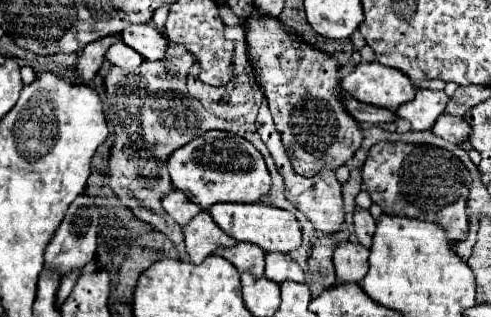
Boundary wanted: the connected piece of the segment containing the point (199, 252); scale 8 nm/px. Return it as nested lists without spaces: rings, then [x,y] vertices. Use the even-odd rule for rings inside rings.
[[[208,211],[198,213],[182,231],[186,241],[186,251],[194,265],[200,265],[206,257],[214,255],[218,247],[232,247],[238,243],[226,233],[222,233],[222,229],[214,223]]]

